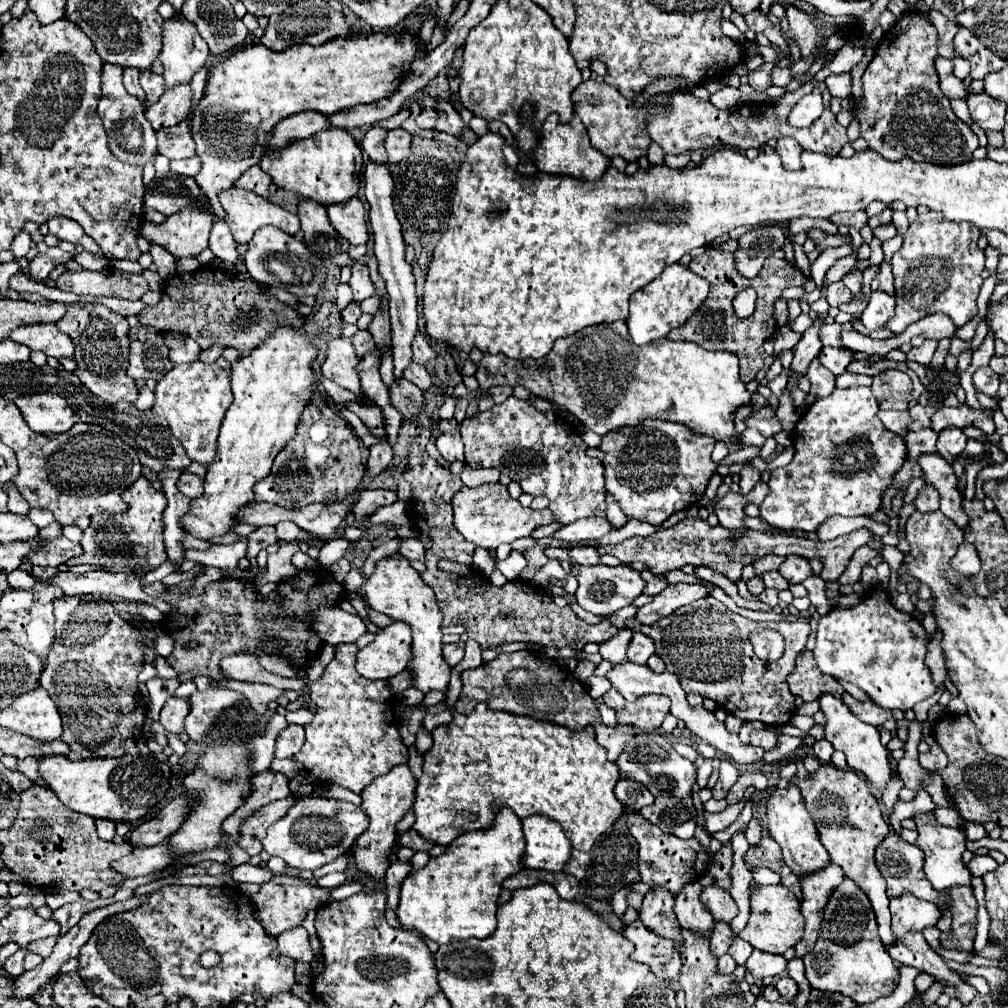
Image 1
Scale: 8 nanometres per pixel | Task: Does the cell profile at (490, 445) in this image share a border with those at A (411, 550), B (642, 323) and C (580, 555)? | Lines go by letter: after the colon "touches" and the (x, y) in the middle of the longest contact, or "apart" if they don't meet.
A: apart
B: apart
C: apart

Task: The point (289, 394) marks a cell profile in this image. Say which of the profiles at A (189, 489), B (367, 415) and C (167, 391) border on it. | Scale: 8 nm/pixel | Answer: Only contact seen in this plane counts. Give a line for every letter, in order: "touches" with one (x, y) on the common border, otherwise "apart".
A: touches (203, 490)
B: apart
C: touches (222, 419)

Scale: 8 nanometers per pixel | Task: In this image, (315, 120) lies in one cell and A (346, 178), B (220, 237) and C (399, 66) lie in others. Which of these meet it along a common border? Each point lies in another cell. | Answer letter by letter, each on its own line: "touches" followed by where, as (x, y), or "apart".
A: touches (299, 139)
B: apart
C: touches (290, 116)

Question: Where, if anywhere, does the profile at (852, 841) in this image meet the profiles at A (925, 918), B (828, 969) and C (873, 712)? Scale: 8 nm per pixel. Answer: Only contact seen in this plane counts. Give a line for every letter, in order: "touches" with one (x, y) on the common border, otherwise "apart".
A: touches (891, 918)
B: touches (871, 907)
C: apart

